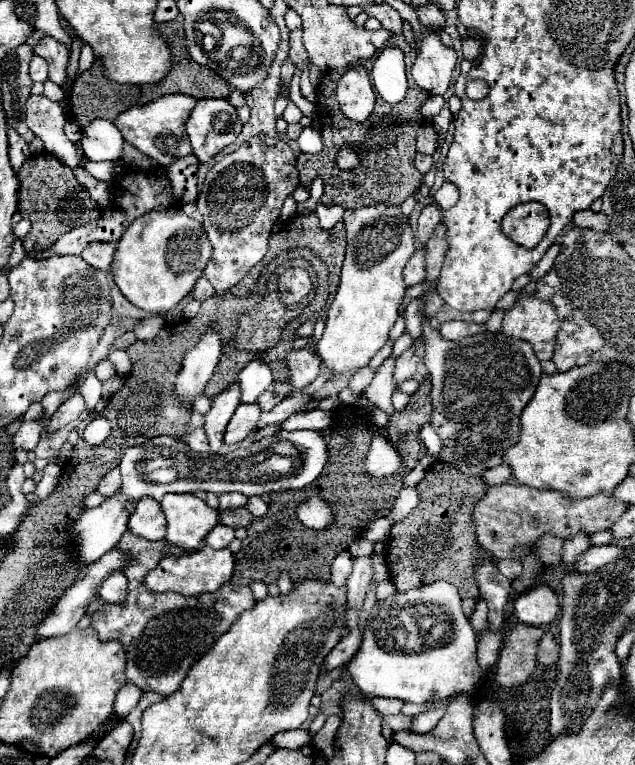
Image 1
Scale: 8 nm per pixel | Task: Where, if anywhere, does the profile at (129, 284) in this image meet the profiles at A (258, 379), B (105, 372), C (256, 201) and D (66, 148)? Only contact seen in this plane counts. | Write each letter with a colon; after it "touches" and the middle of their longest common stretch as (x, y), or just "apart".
A: apart
B: apart
C: touches (211, 247)
D: apart

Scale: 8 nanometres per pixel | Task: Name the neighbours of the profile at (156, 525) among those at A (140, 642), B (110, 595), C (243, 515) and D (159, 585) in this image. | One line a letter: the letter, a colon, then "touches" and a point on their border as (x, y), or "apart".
A: touches (143, 537)
B: apart
C: apart
D: apart

